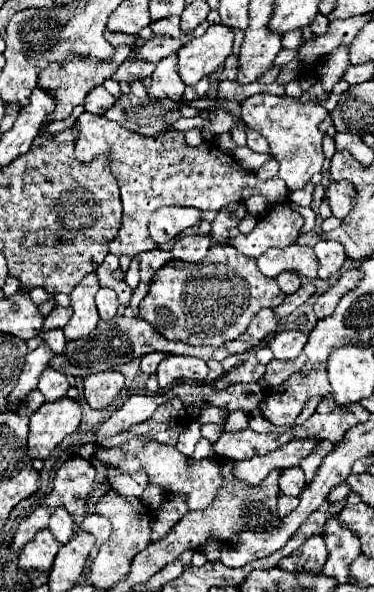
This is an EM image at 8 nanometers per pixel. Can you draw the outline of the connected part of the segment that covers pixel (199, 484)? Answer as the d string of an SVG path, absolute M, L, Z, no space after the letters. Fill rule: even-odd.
M132 438L124 444L120 444L116 448L108 448L108 450L100 448L100 450L96 450L96 458L102 464L110 464L110 466L118 468L120 472L142 470L150 476L150 484L162 486L174 494L186 494L186 504L190 510L202 510L208 504L212 504L212 500L214 500L214 496L222 484L220 466L224 462L204 458L204 460L196 462L194 466L190 466L188 456L180 454L176 450L176 446L166 446L166 444L160 444L156 440L148 440L148 438Z

